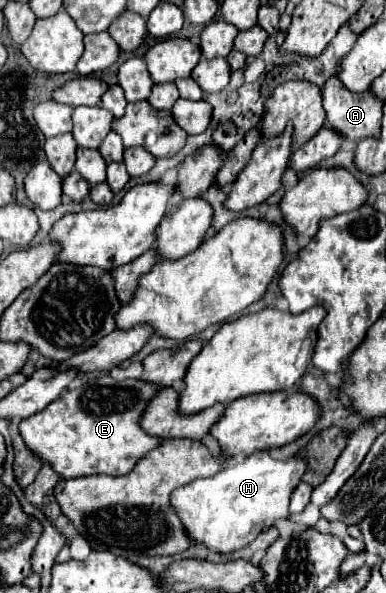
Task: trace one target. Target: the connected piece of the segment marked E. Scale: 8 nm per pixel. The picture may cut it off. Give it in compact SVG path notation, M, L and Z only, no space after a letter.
M111 376L93 378L81 388L63 392L43 412L21 420L19 434L41 462L49 464L63 478L93 474L123 476L131 472L139 458L159 444L159 440L147 436L139 428L139 416L157 390L155 384L143 380L113 380Z

